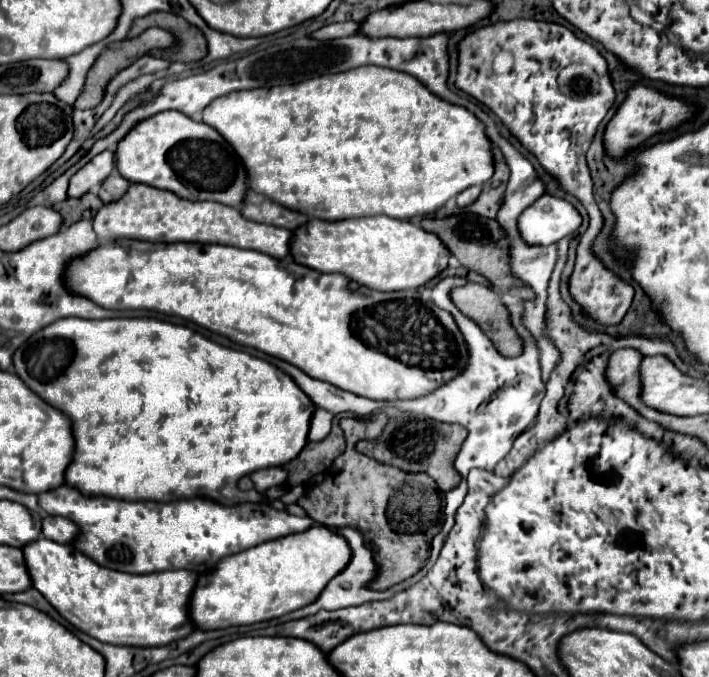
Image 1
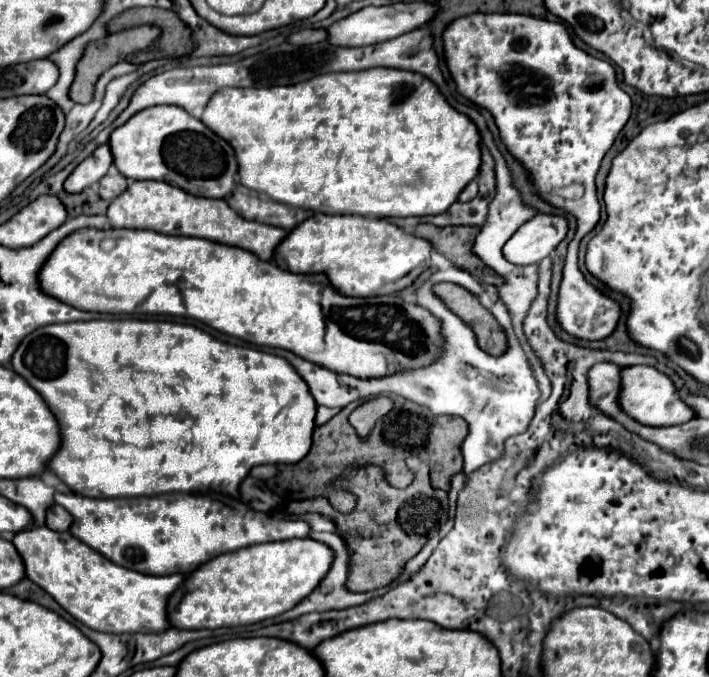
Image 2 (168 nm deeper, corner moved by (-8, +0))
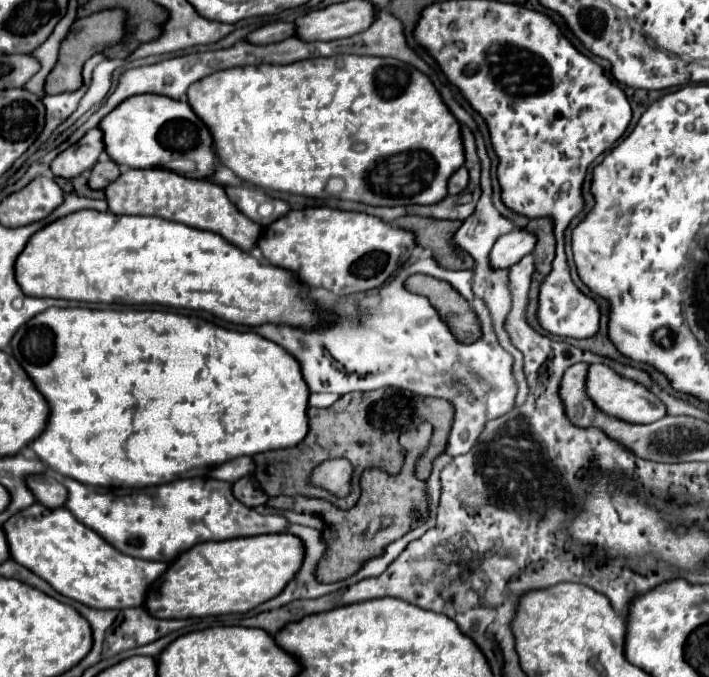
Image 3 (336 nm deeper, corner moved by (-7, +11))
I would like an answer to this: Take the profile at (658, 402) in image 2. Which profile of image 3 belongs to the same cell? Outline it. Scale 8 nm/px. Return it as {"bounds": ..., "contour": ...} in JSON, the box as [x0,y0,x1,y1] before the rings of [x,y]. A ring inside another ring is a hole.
{"bounds":[586,365,666,425],"contour":[[[590,365],[588,375],[586,375],[586,395],[590,397],[590,401],[594,401],[594,405],[602,413],[618,417],[622,421],[642,425],[642,423],[654,423],[654,421],[658,421],[660,417],[666,415],[666,407],[658,397],[654,397],[646,387],[616,375],[606,365]]]}

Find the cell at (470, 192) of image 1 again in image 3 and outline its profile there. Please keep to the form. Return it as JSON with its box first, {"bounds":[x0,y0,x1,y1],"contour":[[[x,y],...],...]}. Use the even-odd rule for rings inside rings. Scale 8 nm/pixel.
{"bounds":[448,167,468,195],"contour":[[[460,167],[458,171],[454,171],[452,179],[448,181],[448,195],[460,193],[466,185],[468,185],[468,169],[466,167]]]}

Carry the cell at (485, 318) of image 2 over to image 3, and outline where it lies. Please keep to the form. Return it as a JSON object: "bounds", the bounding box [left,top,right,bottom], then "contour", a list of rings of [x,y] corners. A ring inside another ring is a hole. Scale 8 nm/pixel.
{"bounds":[404,275,480,343],"contour":[[[410,275],[404,281],[404,287],[410,293],[424,295],[434,309],[438,309],[440,317],[450,325],[450,331],[460,343],[472,343],[480,337],[480,327],[474,311],[468,301],[454,291],[446,281],[434,279],[430,275]]]}

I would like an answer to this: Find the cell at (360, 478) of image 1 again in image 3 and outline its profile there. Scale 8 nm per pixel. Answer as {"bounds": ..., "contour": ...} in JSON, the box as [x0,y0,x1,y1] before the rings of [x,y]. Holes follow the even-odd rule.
{"bounds":[316,421,432,583],"contour":[[[424,421],[420,423],[420,437],[406,439],[406,463],[398,475],[382,473],[378,469],[366,469],[360,477],[362,495],[352,509],[342,511],[324,501],[322,513],[316,513],[318,517],[324,519],[322,539],[326,541],[326,553],[316,567],[316,579],[320,583],[336,583],[340,579],[354,575],[364,561],[380,555],[388,543],[396,541],[398,537],[402,537],[410,529],[416,529],[422,521],[428,519],[428,509],[426,509],[428,499],[424,493],[426,485],[424,481],[414,477],[414,463],[420,457],[420,453],[426,449],[430,435],[432,435],[432,425]],[[384,515],[392,517],[392,525],[386,529],[382,527],[380,519]]]}

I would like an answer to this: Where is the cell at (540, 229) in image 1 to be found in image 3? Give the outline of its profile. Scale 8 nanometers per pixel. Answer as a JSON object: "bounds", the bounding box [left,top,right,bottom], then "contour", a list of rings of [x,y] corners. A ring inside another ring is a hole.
{"bounds":[490,229,536,269],"contour":[[[514,229],[506,235],[502,235],[492,251],[490,251],[490,267],[492,269],[508,269],[516,261],[520,261],[524,255],[532,253],[536,245],[536,237],[530,233],[524,233],[520,229]]]}

